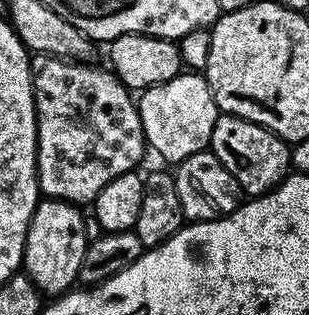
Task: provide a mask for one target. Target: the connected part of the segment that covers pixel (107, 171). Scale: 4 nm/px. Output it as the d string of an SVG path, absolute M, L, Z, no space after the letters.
M43 54L33 55L30 63L33 70L32 93L36 103L36 177L40 183L40 191L49 200L65 200L77 206L91 205L102 190L102 186L106 186L106 182L114 182L114 178L133 171L137 167L136 163L143 158L144 152L146 153L144 131L142 130L137 101L129 88L118 79L116 73L107 67L104 67L105 69L91 68L93 65L88 62L73 62L68 58L45 56Z

